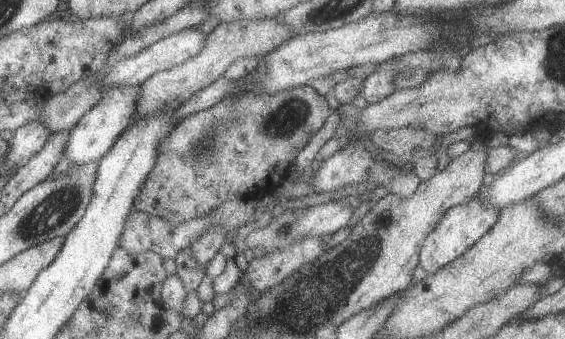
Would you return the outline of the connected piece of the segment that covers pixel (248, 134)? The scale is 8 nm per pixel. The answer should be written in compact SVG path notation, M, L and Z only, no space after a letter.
M311 84L292 88L292 90L280 91L276 94L268 94L264 90L250 89L249 91L240 91L235 95L228 95L209 109L192 113L178 123L176 130L164 142L164 146L160 146L159 161L156 162L156 168L152 170L150 178L144 184L144 190L140 191L140 198L136 198L135 209L173 223L182 224L182 222L196 220L196 218L202 218L206 214L212 214L212 210L218 210L220 206L231 200L236 200L236 198L257 199L262 198L262 195L272 194L272 192L276 192L276 188L282 182L290 179L292 168L296 164L300 153L308 146L308 142L322 130L322 126L326 124L326 120L332 112L333 110L330 109L330 104L328 104L328 98L320 94Z

